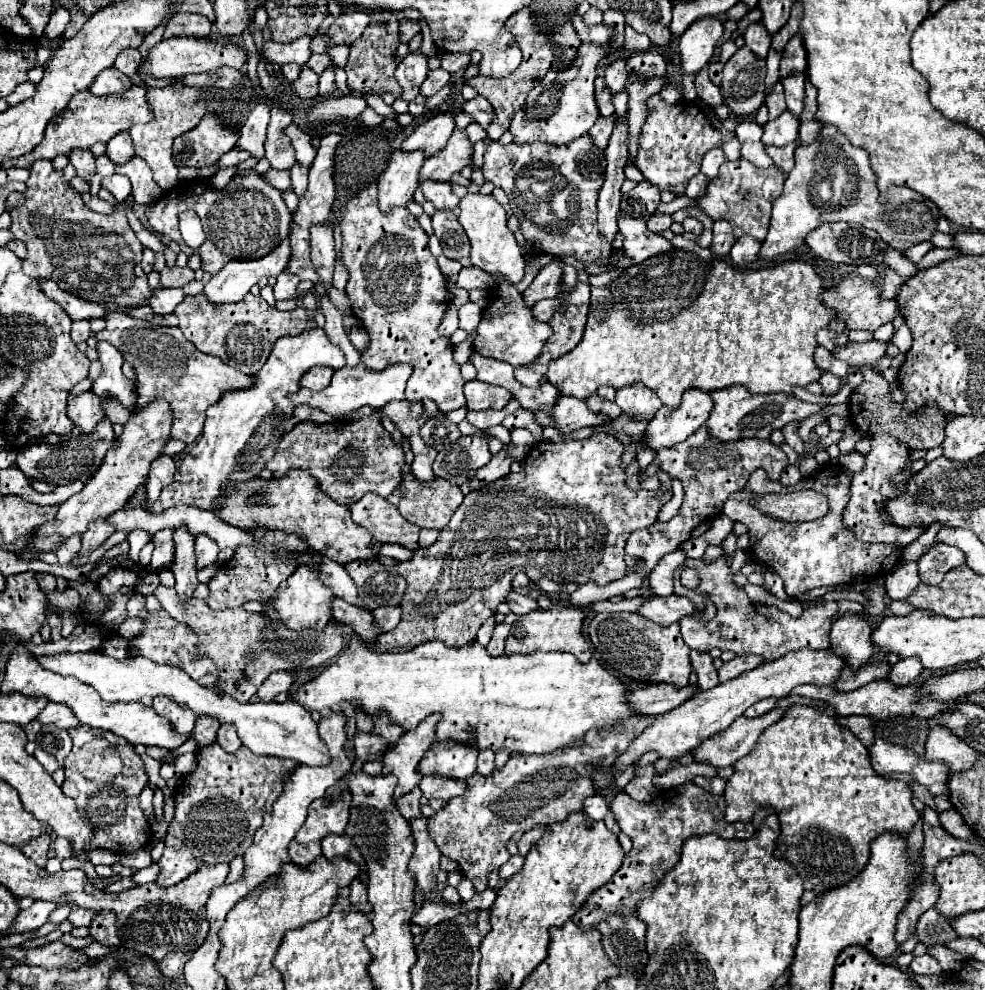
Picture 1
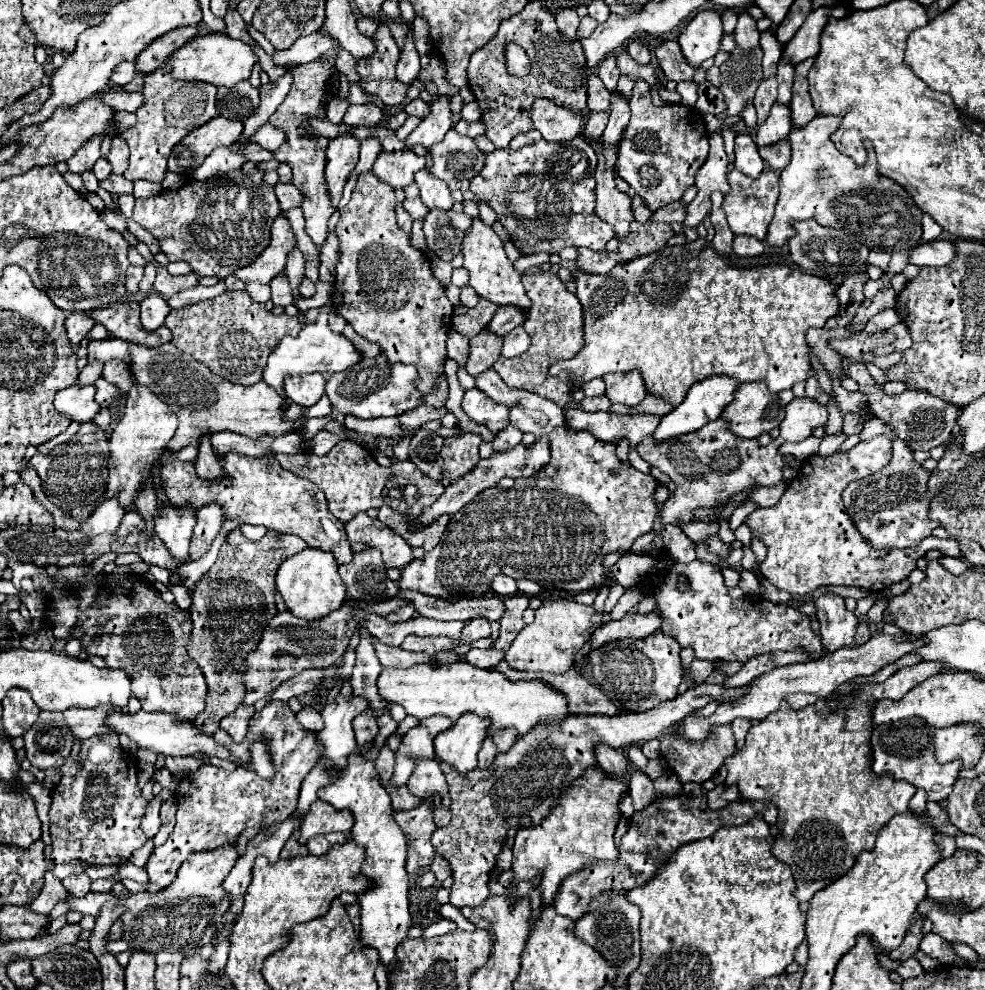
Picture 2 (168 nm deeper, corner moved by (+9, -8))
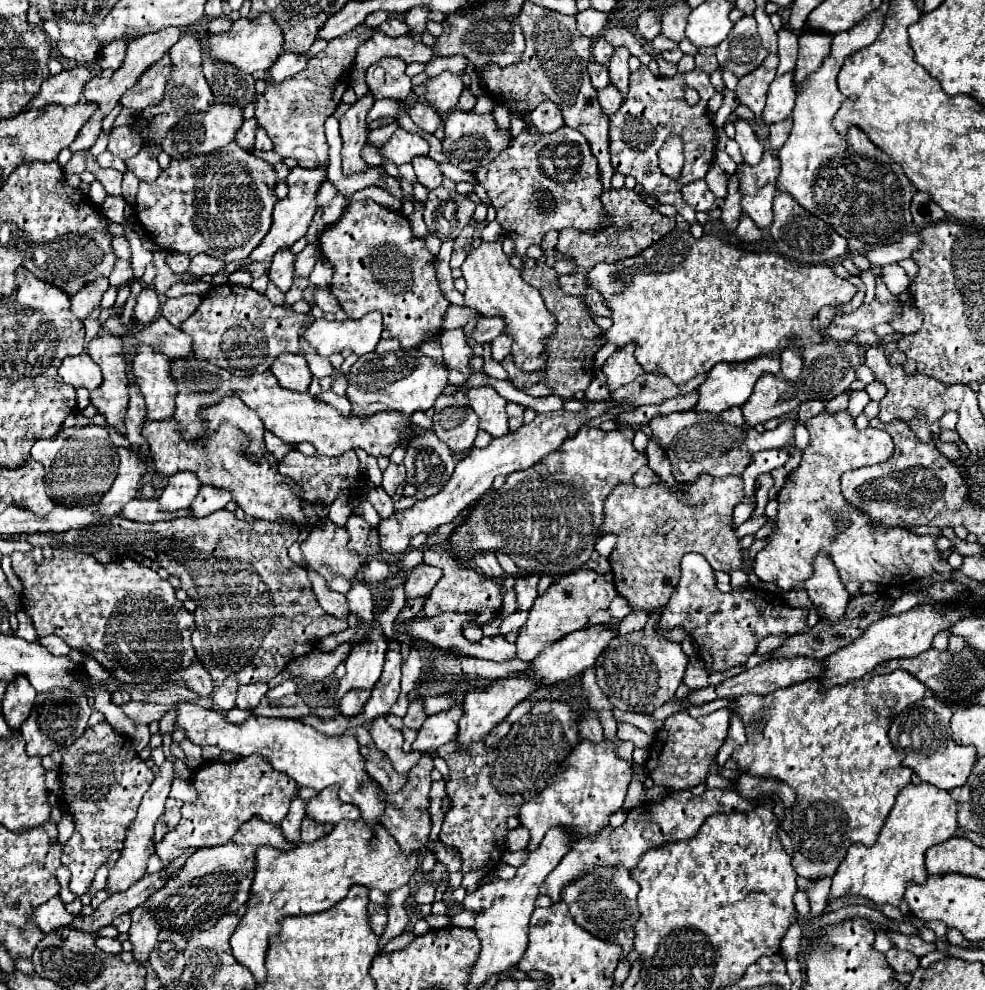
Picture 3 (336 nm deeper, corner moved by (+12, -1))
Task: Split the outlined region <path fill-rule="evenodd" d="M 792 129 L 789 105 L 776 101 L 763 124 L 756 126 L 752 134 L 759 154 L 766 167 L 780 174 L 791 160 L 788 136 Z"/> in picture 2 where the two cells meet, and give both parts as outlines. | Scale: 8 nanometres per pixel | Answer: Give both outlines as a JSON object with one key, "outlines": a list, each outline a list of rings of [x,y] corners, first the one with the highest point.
{"outlines":[[[[776,101],[770,114],[763,124],[756,126],[752,134],[758,148],[772,146],[776,142],[788,139],[792,129],[789,105],[778,104]]],[[[788,139],[776,142],[772,146],[758,148],[758,151],[766,167],[773,169],[778,174],[789,165],[791,160],[791,148]]]]}

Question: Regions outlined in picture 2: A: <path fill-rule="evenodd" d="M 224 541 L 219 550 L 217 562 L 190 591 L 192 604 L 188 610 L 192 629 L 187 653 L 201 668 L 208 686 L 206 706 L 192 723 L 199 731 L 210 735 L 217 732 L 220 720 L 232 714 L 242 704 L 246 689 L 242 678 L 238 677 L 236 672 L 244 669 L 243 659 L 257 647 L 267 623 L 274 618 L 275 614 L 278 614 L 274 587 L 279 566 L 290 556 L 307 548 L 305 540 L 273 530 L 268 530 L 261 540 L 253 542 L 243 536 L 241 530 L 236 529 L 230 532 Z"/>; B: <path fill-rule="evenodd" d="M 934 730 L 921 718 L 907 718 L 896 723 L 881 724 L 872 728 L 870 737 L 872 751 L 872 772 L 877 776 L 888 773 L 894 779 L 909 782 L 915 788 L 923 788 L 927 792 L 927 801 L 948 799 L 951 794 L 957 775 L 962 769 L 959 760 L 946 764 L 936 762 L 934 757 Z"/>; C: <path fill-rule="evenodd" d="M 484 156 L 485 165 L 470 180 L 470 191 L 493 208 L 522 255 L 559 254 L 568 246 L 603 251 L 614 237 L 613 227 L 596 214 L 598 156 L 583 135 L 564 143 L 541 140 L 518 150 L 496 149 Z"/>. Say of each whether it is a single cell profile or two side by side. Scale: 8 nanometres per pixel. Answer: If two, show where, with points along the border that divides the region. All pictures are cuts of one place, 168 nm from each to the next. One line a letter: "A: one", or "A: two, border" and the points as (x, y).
A: one
B: one
C: one

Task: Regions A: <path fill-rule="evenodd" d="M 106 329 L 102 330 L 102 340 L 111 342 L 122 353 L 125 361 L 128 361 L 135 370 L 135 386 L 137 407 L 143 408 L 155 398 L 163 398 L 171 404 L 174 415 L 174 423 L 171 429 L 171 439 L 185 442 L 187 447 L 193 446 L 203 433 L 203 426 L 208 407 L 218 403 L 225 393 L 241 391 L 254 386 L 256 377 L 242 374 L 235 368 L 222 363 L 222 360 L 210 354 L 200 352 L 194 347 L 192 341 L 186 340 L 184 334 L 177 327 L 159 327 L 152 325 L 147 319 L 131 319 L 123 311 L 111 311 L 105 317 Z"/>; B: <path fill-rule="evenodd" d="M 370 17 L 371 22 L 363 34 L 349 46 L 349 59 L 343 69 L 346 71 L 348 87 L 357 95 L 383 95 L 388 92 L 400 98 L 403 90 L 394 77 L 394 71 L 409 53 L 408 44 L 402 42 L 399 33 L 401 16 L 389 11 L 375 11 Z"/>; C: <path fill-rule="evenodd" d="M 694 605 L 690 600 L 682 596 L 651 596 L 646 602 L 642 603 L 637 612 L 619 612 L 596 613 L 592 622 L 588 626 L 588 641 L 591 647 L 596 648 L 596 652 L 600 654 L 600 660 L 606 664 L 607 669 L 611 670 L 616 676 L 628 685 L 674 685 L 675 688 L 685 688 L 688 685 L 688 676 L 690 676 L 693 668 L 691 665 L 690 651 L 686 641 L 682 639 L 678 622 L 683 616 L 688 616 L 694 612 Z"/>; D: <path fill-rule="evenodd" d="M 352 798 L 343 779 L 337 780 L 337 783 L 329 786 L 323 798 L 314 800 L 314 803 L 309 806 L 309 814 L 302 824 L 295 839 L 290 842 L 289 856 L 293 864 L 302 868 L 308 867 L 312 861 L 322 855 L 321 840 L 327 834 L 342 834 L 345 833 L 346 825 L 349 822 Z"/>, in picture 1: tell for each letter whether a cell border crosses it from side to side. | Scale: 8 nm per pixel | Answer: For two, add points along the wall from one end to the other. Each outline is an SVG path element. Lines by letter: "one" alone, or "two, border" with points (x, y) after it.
A: one
B: one
C: two, border (637, 612), (643, 618), (650, 619), (664, 626), (674, 622), (677, 623)
D: two, border (295, 838), (300, 843), (320, 841)

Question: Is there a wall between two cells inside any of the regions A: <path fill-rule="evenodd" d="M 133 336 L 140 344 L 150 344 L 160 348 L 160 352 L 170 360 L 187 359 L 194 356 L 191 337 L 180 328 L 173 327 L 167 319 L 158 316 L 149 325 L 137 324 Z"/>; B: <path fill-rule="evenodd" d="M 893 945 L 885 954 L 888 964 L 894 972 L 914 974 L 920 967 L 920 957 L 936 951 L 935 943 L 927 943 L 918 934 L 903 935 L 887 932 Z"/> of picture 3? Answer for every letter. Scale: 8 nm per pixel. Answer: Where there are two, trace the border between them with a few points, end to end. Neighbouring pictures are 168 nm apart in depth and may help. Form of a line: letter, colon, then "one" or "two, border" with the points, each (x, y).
A: one
B: two, border (893, 945), (901, 950), (910, 951), (918, 958)

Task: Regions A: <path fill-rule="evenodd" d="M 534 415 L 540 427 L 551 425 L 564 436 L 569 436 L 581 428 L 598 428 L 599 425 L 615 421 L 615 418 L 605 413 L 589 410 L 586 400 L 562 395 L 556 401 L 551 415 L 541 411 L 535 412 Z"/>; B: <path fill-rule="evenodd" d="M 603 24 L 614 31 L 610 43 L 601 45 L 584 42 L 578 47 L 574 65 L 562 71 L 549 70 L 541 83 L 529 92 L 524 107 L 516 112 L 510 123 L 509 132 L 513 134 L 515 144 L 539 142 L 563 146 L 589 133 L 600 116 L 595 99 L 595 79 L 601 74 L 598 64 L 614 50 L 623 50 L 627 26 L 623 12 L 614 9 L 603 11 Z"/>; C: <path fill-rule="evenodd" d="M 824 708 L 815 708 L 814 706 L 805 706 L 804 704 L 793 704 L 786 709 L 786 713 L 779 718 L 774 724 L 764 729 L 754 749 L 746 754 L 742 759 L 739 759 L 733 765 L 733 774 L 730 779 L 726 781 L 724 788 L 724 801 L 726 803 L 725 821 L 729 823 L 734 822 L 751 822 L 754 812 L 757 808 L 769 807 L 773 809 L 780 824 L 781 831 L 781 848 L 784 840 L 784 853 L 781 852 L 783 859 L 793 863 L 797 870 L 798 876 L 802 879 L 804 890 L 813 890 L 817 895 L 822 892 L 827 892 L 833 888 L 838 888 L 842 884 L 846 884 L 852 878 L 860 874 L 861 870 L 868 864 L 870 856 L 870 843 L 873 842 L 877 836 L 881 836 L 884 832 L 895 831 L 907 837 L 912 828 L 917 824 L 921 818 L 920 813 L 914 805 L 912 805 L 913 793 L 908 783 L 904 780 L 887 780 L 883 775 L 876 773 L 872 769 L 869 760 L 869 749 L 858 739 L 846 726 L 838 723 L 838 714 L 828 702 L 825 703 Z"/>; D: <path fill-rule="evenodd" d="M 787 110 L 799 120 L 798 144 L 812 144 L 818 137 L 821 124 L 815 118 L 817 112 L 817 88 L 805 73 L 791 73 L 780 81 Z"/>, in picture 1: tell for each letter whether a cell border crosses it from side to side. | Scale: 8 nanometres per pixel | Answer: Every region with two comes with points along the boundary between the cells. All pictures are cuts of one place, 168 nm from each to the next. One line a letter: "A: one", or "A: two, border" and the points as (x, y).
A: one
B: one
C: one
D: two, border (807, 77), (804, 80), (803, 107), (798, 117)

